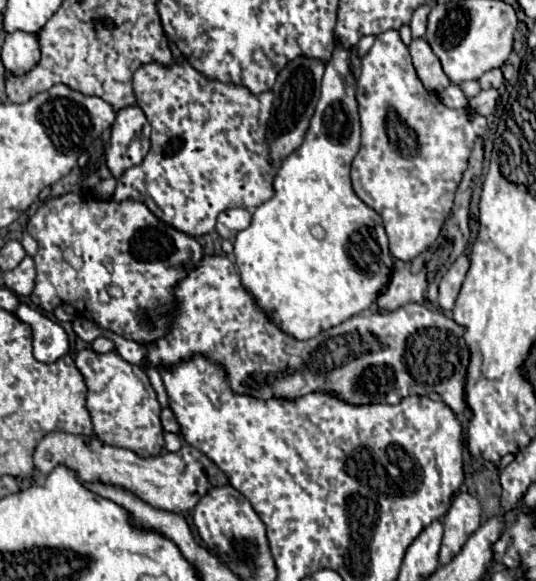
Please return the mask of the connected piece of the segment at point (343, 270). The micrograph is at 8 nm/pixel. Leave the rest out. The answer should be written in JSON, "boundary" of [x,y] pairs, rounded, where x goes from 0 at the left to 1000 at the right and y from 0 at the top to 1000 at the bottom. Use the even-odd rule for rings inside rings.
{"boundary":[[[623,71],[623,88],[601,136],[601,160],[567,246],[530,274],[511,308],[511,339],[478,356],[466,391],[448,398],[437,411],[437,453],[455,494],[466,501],[478,525],[489,528],[526,570],[556,587],[582,583],[597,570],[627,563],[687,532],[720,494],[735,456],[709,370],[668,343],[653,315],[653,281],[672,256],[664,133],[653,98],[653,84]],[[593,394],[601,394],[601,408],[590,404]]]}

